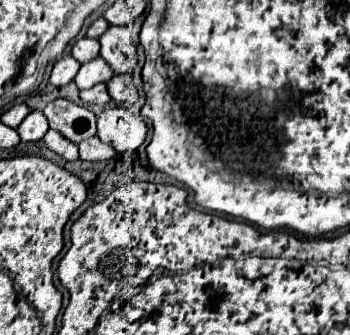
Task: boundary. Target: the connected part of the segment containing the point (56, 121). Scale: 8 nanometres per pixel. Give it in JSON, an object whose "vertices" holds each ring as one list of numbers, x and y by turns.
{"vertices":[[55,99,43,109,49,127,57,129,63,137,73,143,81,143,87,137,97,133,95,113,83,105,77,105,69,99]]}

